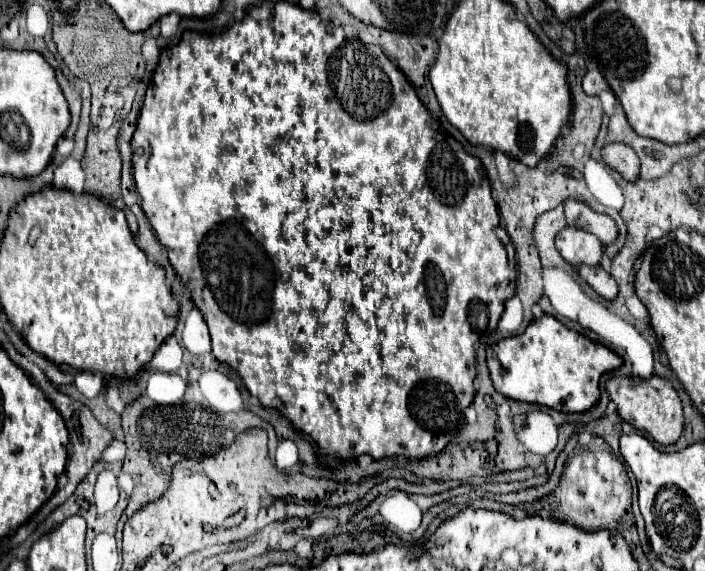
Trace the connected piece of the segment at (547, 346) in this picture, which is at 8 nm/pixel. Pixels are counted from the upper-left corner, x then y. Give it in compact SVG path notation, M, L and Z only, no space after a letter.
M545 314L533 320L523 334L509 336L491 346L487 350L487 364L491 380L503 396L571 414L587 412L599 402L601 374L617 370L623 358L601 342L593 342Z

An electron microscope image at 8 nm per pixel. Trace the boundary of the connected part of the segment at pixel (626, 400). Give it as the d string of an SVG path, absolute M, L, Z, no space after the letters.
M615 376L607 382L607 392L611 400L617 404L619 416L633 424L639 430L651 434L651 438L659 444L675 444L683 432L683 408L681 400L667 378L651 376L651 378L631 378L631 376Z

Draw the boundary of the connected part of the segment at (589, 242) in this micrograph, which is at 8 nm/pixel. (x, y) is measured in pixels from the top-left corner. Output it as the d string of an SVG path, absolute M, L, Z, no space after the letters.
M573 226L563 228L557 234L555 244L561 256L573 266L581 266L581 264L595 266L601 262L603 256L603 244L599 242L599 238L581 228L573 228Z

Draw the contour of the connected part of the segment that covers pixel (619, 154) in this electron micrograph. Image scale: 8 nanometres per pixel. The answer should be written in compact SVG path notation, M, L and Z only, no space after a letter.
M609 142L601 154L603 154L603 160L613 170L617 170L625 180L633 182L639 178L639 158L627 144Z

